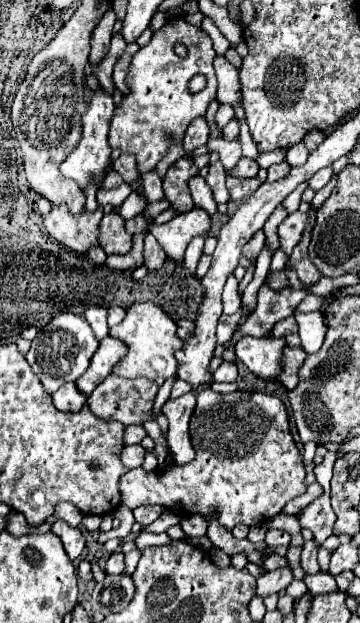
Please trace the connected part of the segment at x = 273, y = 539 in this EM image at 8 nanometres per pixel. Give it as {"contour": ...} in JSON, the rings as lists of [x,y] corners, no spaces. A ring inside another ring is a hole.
{"contour":[[[270,528],[270,530],[266,532],[266,544],[268,544],[268,546],[288,546],[288,542],[290,542],[290,534],[284,532],[284,530],[274,530],[274,528]]]}

